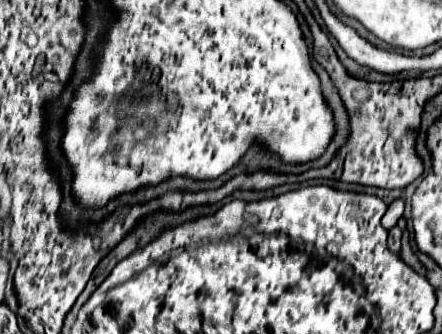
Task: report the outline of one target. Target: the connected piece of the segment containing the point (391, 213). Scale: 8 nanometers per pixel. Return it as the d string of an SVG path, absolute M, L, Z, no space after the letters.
M403 199L394 200L387 208L382 220L381 224L386 228L386 230L390 230L396 224L401 230L405 230L407 226L407 221L403 218L405 201Z

